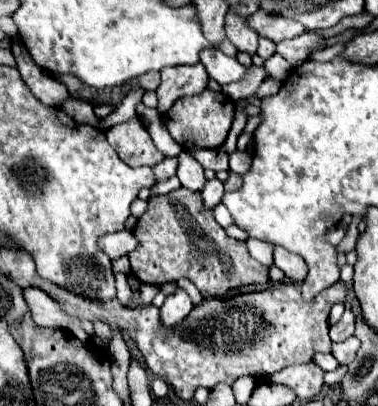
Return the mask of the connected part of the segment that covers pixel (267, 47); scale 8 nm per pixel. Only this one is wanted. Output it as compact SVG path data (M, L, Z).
M261 36L261 38L259 38L259 50L257 50L257 54L259 54L263 60L271 58L271 56L275 54L275 42Z

